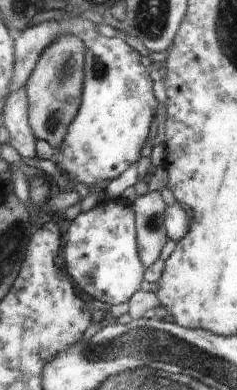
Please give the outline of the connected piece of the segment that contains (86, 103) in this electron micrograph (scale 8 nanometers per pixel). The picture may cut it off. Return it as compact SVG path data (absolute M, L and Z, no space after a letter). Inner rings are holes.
M99 35L94 40L93 45L86 53L86 83L82 91L81 107L73 121L71 127L68 128L68 133L64 139L64 143L59 147L63 160L57 164L66 174L73 177L78 183L80 190L83 192L90 189L92 185L101 181L111 181L119 177L121 173L127 171L131 165L137 165L139 159L143 159L143 147L147 147L147 139L151 139L151 127L155 127L155 115L159 115L159 91L155 91L155 76L156 72L148 66L149 61L143 56L143 51L137 51L131 47L131 43L127 43L127 39L123 36L110 38Z

